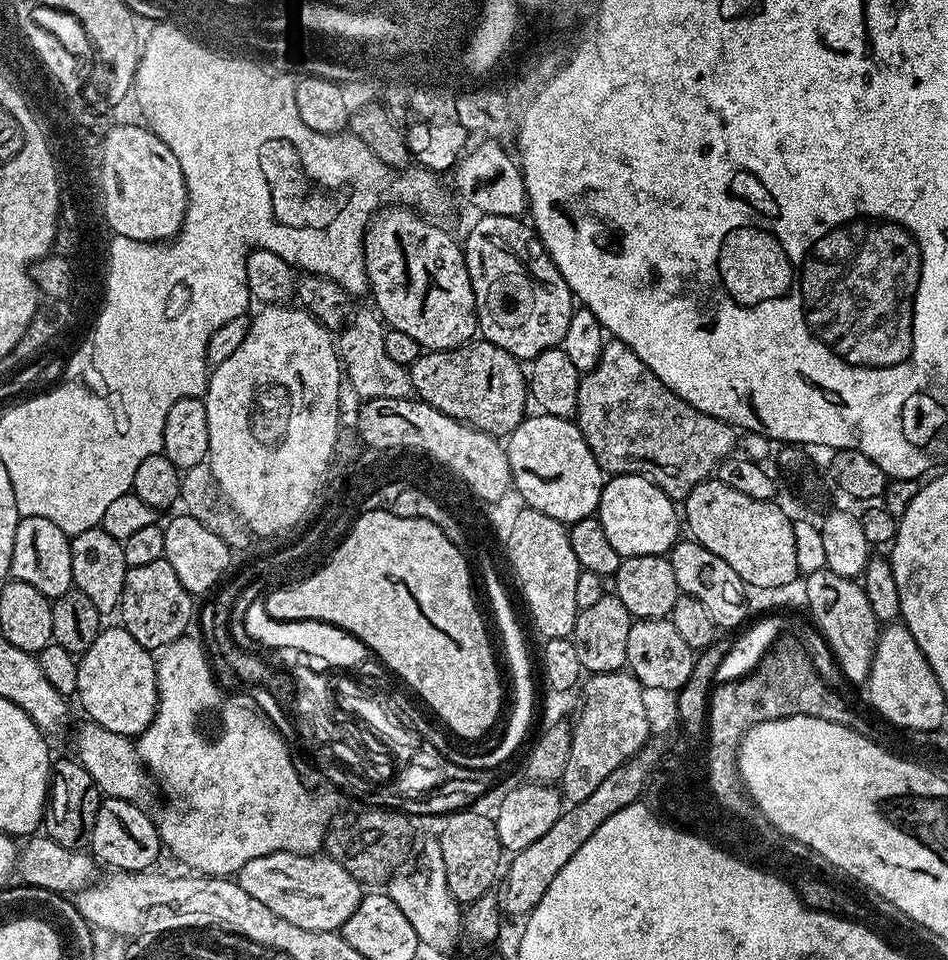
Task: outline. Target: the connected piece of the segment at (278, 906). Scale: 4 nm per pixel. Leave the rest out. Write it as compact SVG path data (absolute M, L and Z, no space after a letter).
M275 852L262 858L250 858L238 873L238 883L246 894L258 898L262 906L274 910L286 922L302 926L302 930L339 932L340 928L358 910L362 885L350 876L328 854L303 856L293 852Z

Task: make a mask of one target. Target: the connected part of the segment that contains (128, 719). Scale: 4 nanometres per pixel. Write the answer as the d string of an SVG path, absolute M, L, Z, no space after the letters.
M123 626L105 627L78 660L76 696L89 721L129 738L139 737L156 713L156 660Z

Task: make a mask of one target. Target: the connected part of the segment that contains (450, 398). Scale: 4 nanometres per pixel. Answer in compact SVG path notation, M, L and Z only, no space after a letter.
M469 342L459 348L425 351L410 366L415 395L442 414L489 434L511 434L526 419L530 408L530 384L521 361L487 342Z

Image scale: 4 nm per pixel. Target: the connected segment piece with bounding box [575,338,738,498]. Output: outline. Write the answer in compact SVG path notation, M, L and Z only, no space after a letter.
M615 338L605 343L600 351L599 364L581 379L575 419L584 440L605 473L647 476L667 496L673 498L687 496L691 488L709 479L717 471L720 462L733 455L732 447L738 444L738 432L733 425L699 412L681 396L676 396L644 365L634 350Z

